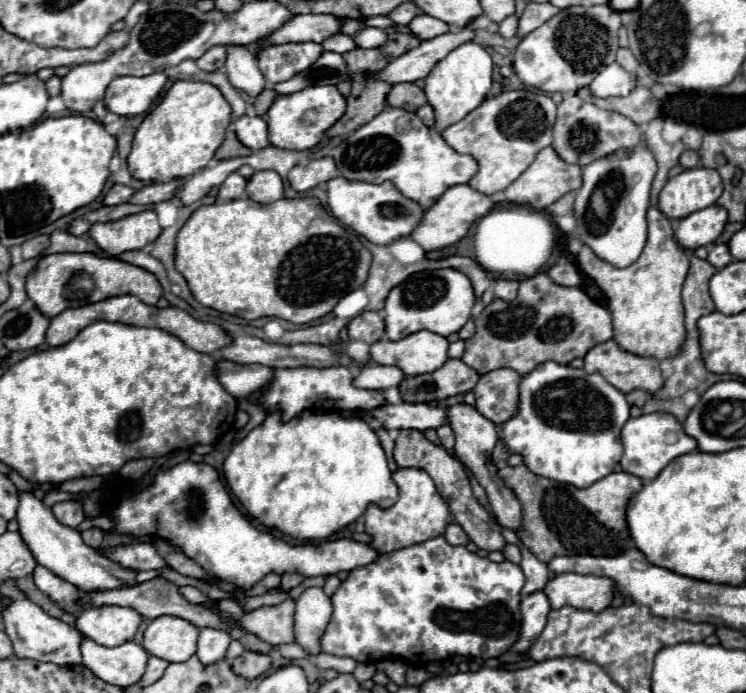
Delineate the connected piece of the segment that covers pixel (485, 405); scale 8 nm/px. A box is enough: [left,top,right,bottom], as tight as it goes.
[473,369,521,425]

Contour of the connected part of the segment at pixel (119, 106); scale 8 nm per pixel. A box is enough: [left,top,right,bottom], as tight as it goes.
[105,73,167,117]

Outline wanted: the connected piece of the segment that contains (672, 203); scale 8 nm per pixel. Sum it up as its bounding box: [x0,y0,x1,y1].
[659,167,723,219]

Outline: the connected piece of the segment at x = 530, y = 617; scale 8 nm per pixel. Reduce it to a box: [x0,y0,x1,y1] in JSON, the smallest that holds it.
[513,591,551,653]

